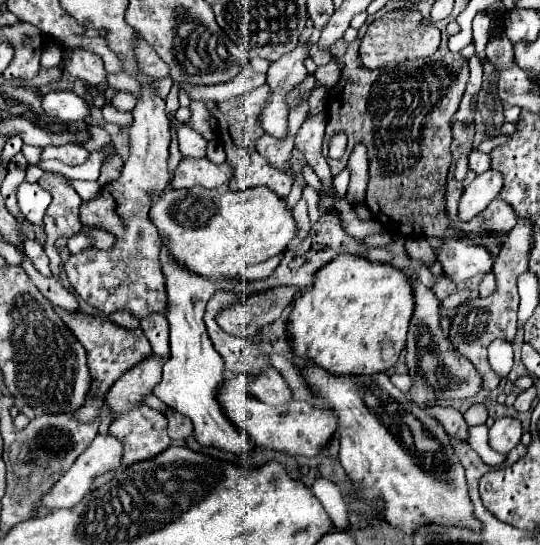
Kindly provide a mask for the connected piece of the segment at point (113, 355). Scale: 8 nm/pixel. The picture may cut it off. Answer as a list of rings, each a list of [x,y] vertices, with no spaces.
[[[55,307],[55,313],[65,321],[65,325],[71,329],[71,333],[79,339],[79,343],[85,347],[85,351],[89,355],[91,397],[87,397],[87,405],[79,413],[75,413],[75,419],[79,419],[83,423],[91,423],[97,417],[99,407],[101,407],[101,399],[111,389],[111,385],[131,365],[135,365],[135,361],[139,361],[139,357],[145,357],[147,353],[151,353],[151,345],[149,345],[149,339],[141,329],[125,329],[125,327],[119,327],[119,325],[107,321],[107,319],[95,317],[91,313],[67,311],[65,307]]]

